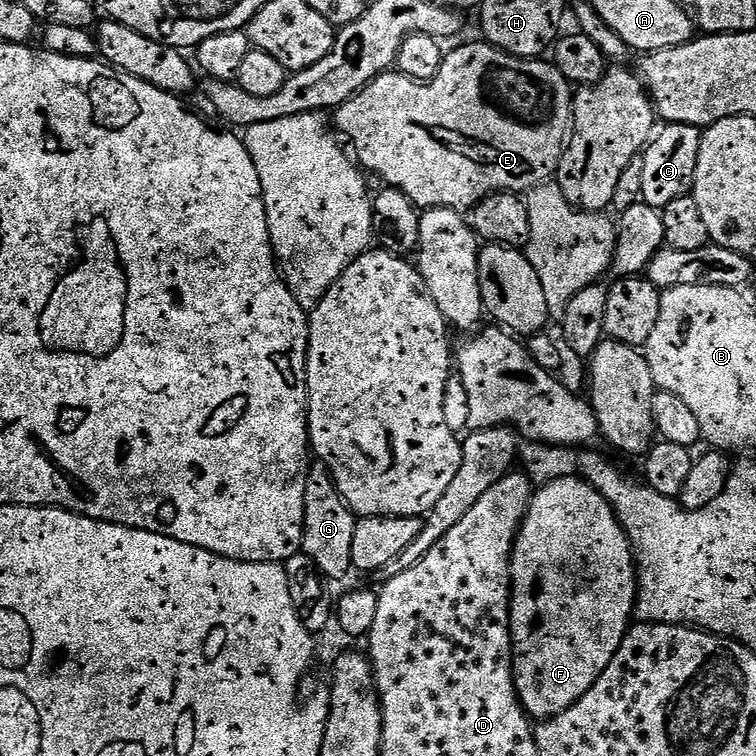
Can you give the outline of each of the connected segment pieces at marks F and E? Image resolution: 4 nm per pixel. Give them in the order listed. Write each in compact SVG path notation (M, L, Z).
M579 475L560 476L549 484L537 487L533 491L528 512L524 515L524 523L520 525L516 544L512 547L512 675L516 678L520 705L529 717L551 718L562 714L567 708L574 706L574 702L578 702L578 698L582 698L582 694L586 694L586 690L590 690L594 682L598 682L602 670L610 666L614 654L618 654L618 646L622 646L622 638L628 633L637 599L638 585L632 547L624 527L620 525L620 520L604 495Z
M479 42L480 44L464 44L461 48L456 48L453 52L449 51L445 55L442 62L442 70L438 70L438 74L432 80L427 82L421 82L419 80L412 80L409 76L404 76L399 70L389 70L383 72L378 79L372 80L365 88L359 92L357 96L351 96L345 104L340 105L335 109L334 116L336 116L336 124L334 120L334 128L337 133L343 134L345 132L348 135L347 143L352 143L351 151L354 153L355 159L358 161L359 167L363 169L365 173L371 174L371 172L377 172L378 175L384 179L383 183L389 188L397 188L402 194L406 194L406 198L410 198L410 202L414 202L416 207L421 210L427 210L429 208L452 208L456 212L463 213L465 210L471 210L476 207L477 204L481 204L487 196L494 196L497 192L511 192L513 194L527 194L534 188L539 188L540 185L549 183L556 175L556 169L560 167L560 160L564 156L564 150L568 143L568 138L572 132L572 106L574 103L574 88L573 85L568 83L566 79L558 69L556 69L555 63L549 62L544 58L525 58L523 56L512 56L508 52L504 52L501 48L496 48L493 44L487 42Z

